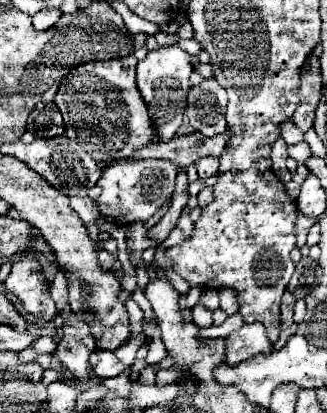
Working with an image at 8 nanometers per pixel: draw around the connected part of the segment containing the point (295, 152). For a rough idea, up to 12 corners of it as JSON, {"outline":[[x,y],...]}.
{"outline":[[305,141],[288,146],[288,155],[299,164],[311,156]]}

